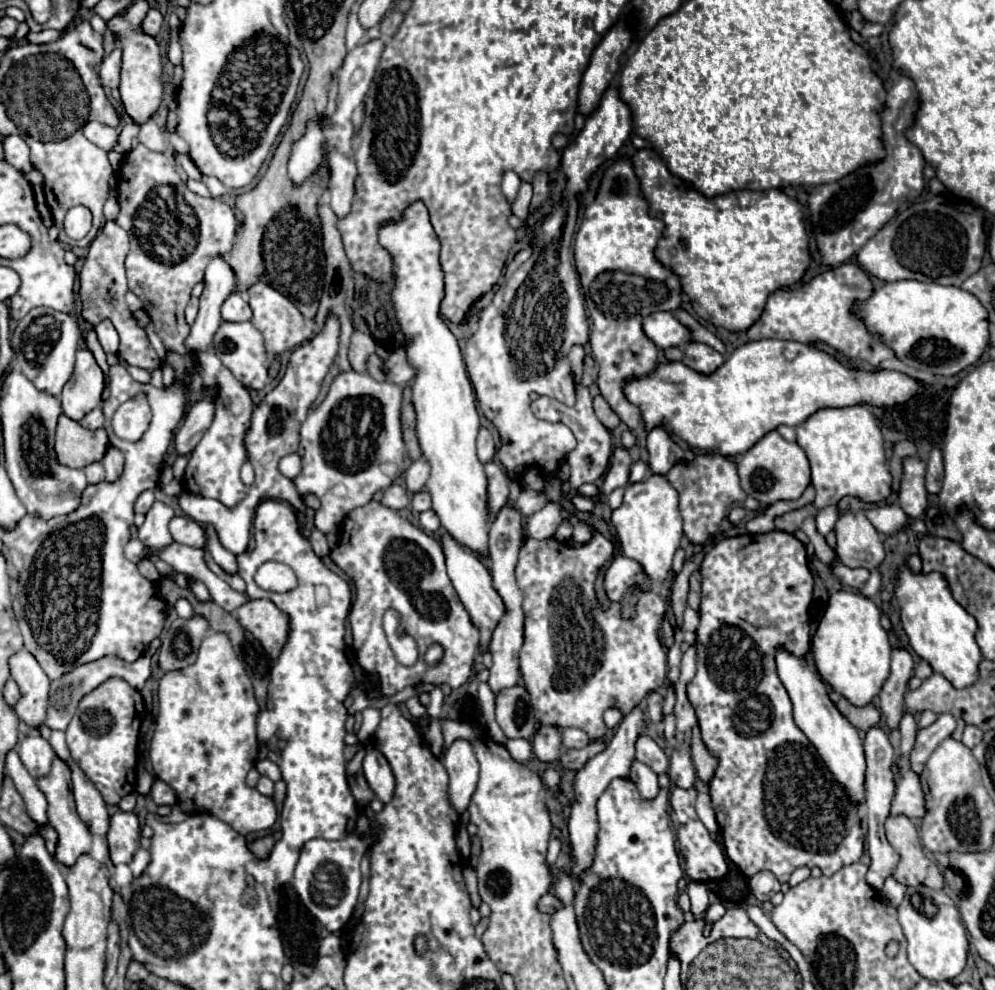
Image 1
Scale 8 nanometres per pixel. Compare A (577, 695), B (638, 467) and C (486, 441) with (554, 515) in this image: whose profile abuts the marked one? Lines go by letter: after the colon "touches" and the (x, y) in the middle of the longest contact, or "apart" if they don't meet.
A: touches (538, 539)
B: apart
C: apart

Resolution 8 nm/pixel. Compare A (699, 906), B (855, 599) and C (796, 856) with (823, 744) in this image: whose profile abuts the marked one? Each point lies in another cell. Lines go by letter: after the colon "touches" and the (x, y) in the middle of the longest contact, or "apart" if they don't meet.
A: apart
B: touches (818, 672)
C: touches (801, 729)

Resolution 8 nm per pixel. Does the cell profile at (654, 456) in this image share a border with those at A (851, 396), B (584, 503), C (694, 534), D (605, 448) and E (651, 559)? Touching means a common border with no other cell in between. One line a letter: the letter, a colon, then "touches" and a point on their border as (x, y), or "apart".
A: touches (666, 430)
B: apart
C: touches (672, 467)
D: apart
E: touches (658, 475)

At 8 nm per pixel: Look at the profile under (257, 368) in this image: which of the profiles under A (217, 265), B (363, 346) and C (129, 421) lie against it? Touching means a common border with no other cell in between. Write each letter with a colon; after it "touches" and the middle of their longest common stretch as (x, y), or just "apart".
A: touches (213, 334)
B: apart
C: apart

